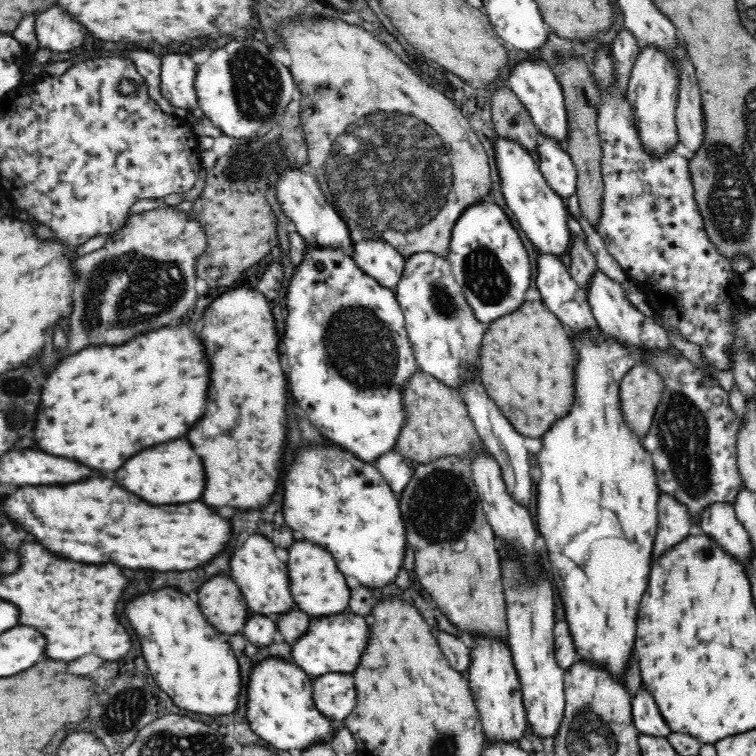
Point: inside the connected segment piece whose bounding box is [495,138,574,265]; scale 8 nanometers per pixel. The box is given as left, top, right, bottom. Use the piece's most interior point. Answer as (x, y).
(543, 217)

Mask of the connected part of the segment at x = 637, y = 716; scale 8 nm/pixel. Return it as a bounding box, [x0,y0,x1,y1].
[632,686,671,739]

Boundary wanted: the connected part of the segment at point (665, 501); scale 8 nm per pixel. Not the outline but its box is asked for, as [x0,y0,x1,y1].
[654,494,693,561]

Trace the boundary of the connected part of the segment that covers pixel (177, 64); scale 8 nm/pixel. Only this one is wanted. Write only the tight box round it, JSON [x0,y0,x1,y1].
[161,52,198,111]

